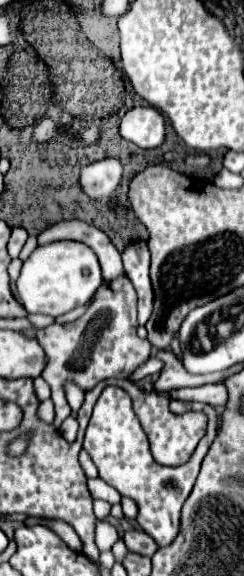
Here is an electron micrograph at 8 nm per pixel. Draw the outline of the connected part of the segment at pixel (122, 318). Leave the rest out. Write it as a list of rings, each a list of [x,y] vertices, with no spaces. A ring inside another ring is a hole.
[[[127,274],[103,282],[81,318],[63,326],[51,324],[41,328],[35,332],[35,338],[49,356],[41,378],[51,386],[51,400],[55,402],[55,428],[59,428],[61,422],[71,414],[63,392],[65,380],[73,380],[83,390],[89,390],[105,378],[127,378],[151,356],[151,344],[137,336],[137,294]]]

